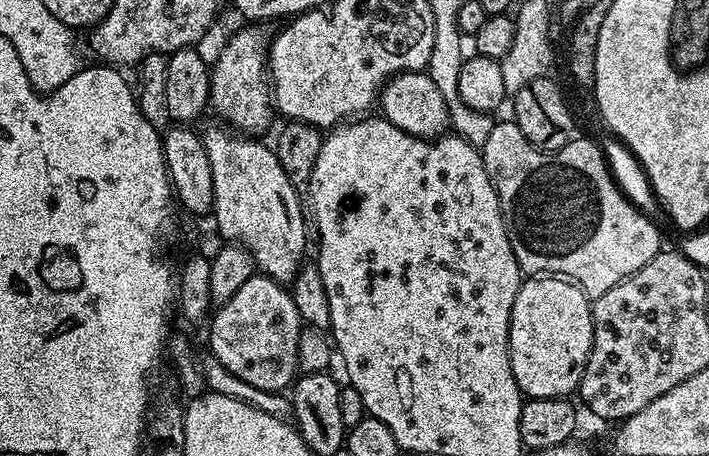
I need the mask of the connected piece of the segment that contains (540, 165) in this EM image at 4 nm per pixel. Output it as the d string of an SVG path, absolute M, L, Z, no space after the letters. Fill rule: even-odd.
M496 122L490 130L490 138L486 138L482 155L500 199L504 225L521 273L559 274L579 284L585 296L595 298L642 270L642 266L661 251L659 230L620 191L599 143L573 138L557 152L542 152L526 146L522 130L514 122Z

